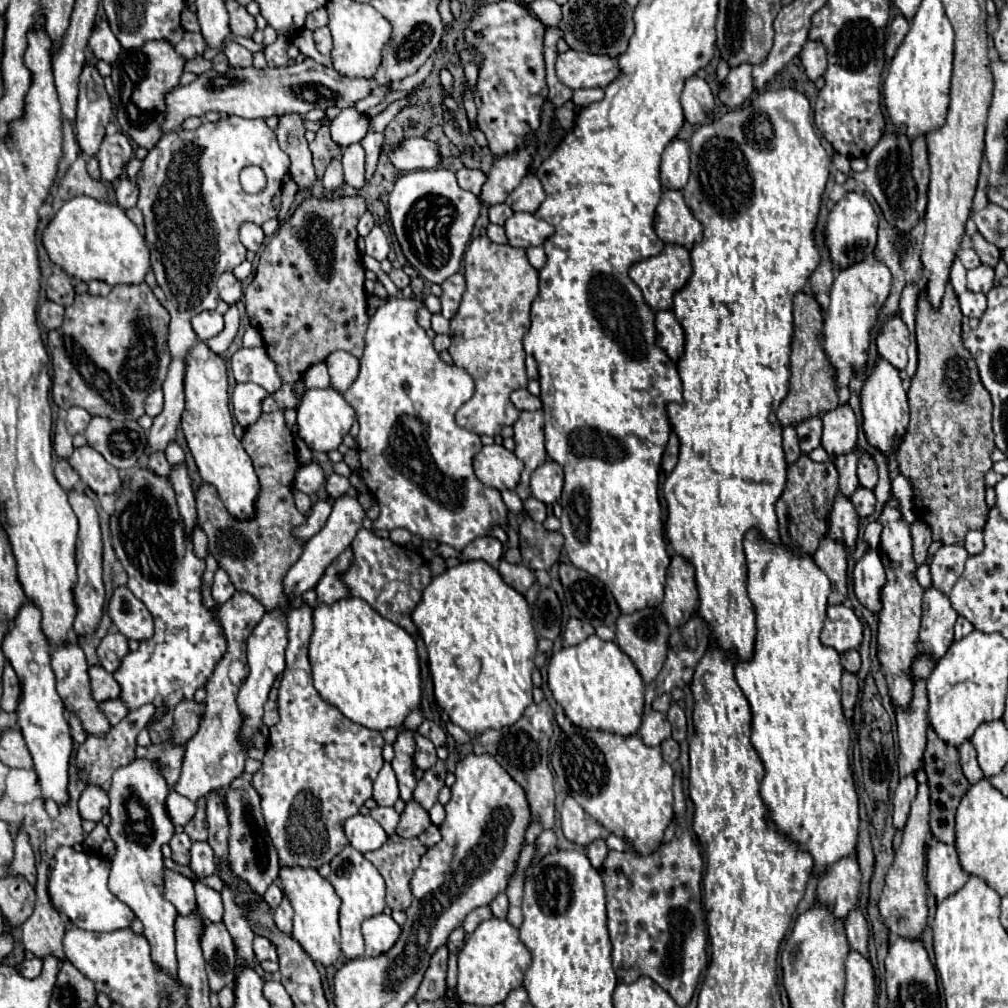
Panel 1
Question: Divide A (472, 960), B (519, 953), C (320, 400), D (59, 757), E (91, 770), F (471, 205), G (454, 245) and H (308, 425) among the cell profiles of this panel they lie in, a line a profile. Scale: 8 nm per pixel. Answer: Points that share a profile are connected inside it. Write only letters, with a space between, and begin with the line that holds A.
A B
C H
D
E
F G

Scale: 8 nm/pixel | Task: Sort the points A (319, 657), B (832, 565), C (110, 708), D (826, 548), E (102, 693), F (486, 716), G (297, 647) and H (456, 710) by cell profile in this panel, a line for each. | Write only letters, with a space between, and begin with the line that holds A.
A
B D
C
E
F H
G

